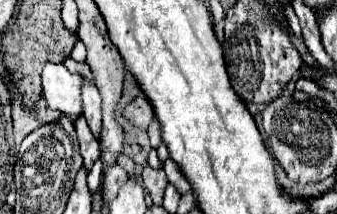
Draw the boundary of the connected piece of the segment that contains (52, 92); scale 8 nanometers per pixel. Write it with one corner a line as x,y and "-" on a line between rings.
46,63
42,71
42,87
44,99
50,109
78,119
78,115
82,113
80,85
82,77
68,73
68,69
62,63

